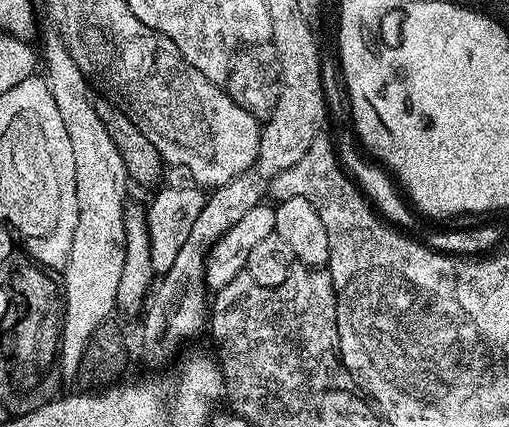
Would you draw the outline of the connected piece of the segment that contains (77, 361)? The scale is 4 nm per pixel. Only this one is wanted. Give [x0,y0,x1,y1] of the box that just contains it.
[43,30,127,380]

